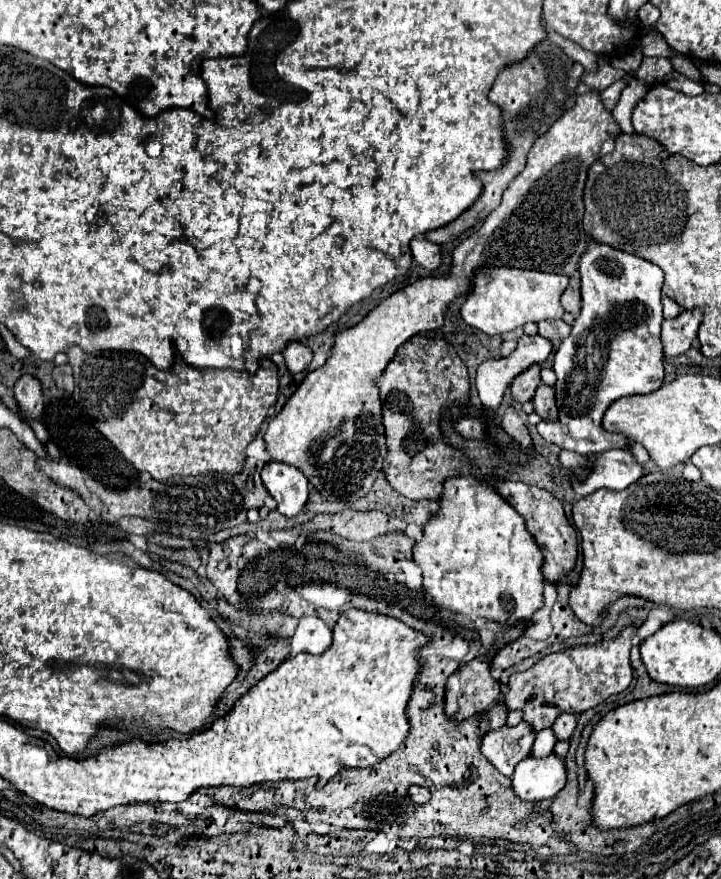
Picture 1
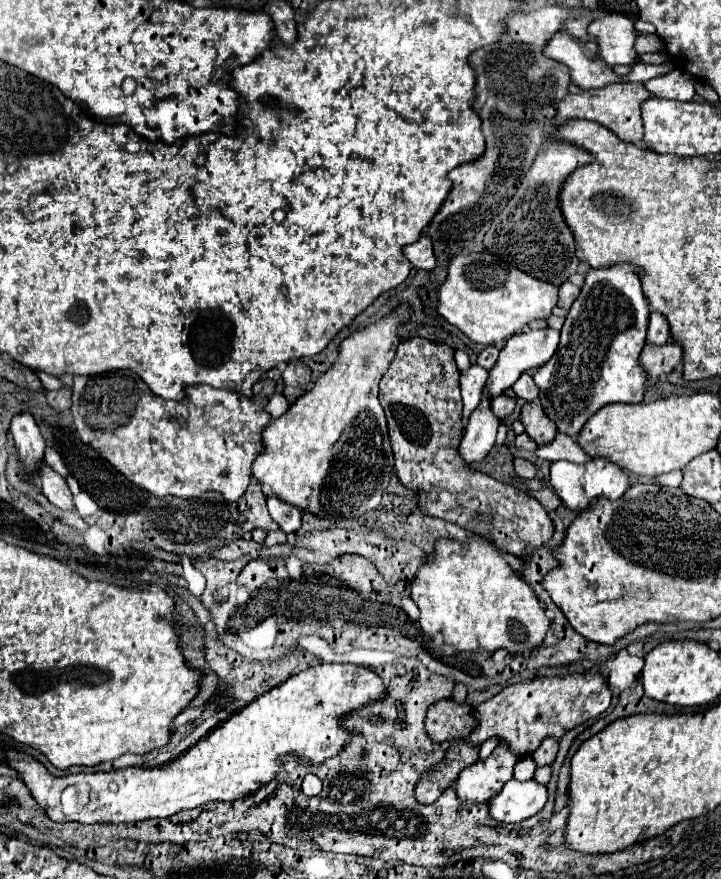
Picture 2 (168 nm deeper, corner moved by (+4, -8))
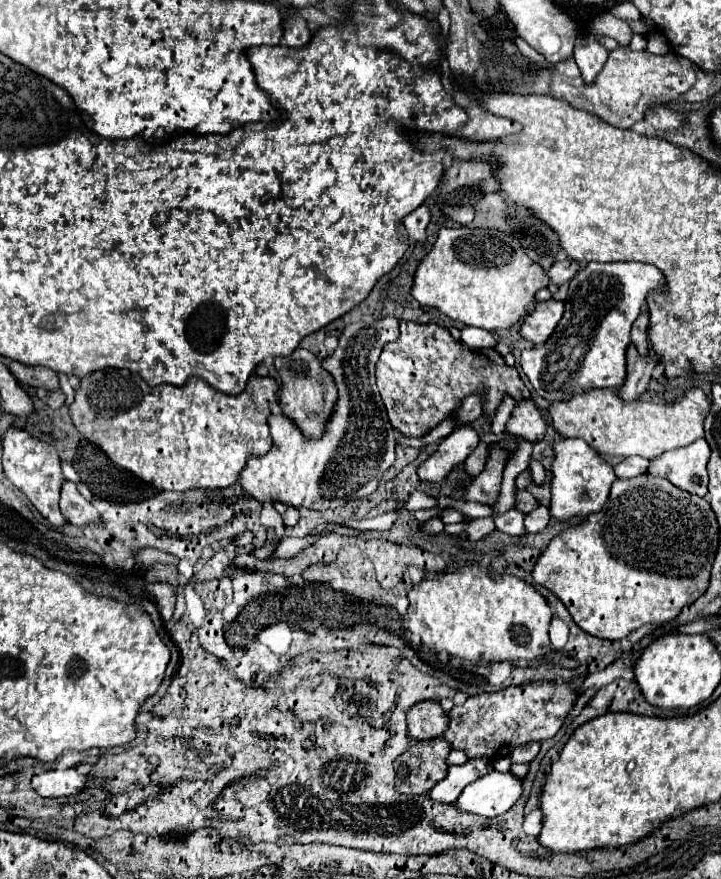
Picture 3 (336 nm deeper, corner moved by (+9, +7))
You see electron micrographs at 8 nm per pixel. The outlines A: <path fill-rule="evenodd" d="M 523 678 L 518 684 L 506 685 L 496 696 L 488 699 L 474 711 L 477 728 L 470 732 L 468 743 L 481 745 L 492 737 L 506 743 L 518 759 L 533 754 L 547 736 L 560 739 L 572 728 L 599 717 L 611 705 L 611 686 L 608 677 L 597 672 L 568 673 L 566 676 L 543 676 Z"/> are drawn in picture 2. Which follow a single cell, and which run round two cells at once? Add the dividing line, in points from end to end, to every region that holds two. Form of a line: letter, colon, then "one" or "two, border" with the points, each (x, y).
A: one

